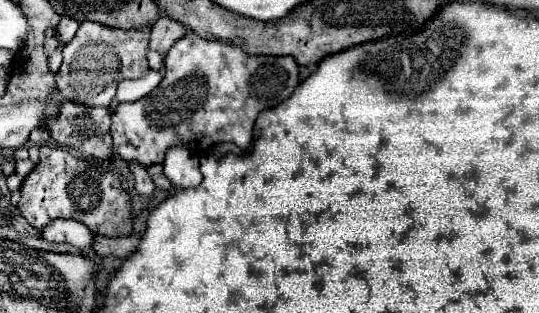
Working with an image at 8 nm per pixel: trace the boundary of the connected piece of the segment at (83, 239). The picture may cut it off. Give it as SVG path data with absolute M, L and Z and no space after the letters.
M57 219L55 223L49 223L43 229L43 237L55 243L71 243L81 251L93 247L93 233L89 231L89 227L85 227L85 223L75 219Z

